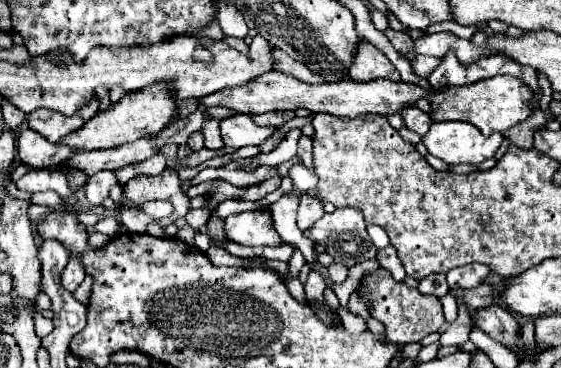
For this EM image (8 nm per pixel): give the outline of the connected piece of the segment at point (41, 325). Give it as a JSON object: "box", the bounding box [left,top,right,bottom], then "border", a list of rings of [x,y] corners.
{"box":[35,311,53,337],"border":[[[37,311],[37,315],[35,315],[35,329],[37,329],[37,337],[45,337],[45,335],[49,335],[49,331],[53,331],[53,321],[51,319],[45,319],[39,311]]]}

